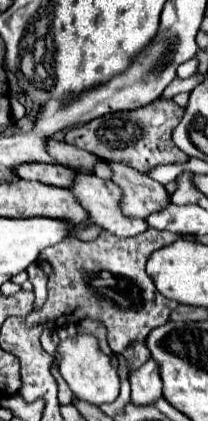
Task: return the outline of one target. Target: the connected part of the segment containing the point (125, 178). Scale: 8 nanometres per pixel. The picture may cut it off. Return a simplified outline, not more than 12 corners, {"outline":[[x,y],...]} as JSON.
{"outline":[[107,162],[131,218],[169,206],[163,184],[125,164]]}

